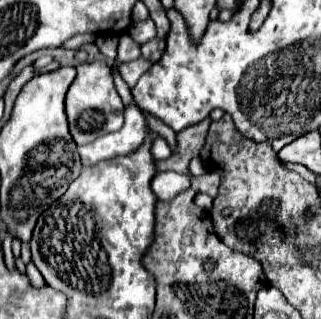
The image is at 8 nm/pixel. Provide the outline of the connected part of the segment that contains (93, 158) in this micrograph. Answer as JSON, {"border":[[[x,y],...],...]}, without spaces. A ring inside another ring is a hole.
{"border":[[[135,105],[125,109],[125,125],[109,135],[95,139],[89,145],[79,147],[83,167],[91,167],[99,161],[133,153],[145,139],[145,119]]]}

